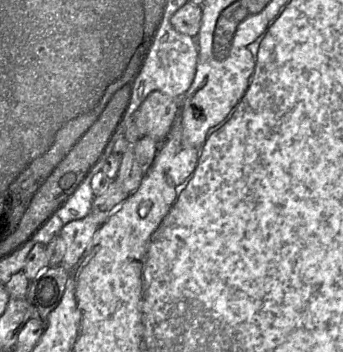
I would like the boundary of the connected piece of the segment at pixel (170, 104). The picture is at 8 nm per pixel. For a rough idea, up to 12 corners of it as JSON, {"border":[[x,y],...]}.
{"border":[[152,92],[133,116],[139,137],[163,143],[178,99]]}

